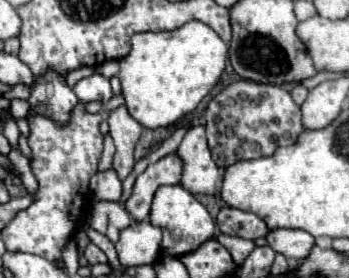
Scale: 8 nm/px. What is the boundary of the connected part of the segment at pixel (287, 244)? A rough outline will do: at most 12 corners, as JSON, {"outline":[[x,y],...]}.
{"outline":[[271,230],[265,240],[291,262],[303,260],[315,244],[305,230]]}

